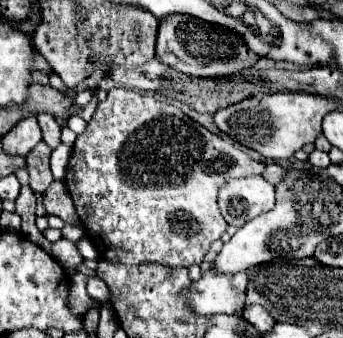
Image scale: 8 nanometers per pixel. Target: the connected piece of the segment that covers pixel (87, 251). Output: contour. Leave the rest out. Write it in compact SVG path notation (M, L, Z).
M83 237L82 239L80 239L76 243L76 246L77 246L80 254L82 254L84 260L95 260L96 258L99 257L97 248L86 237Z

